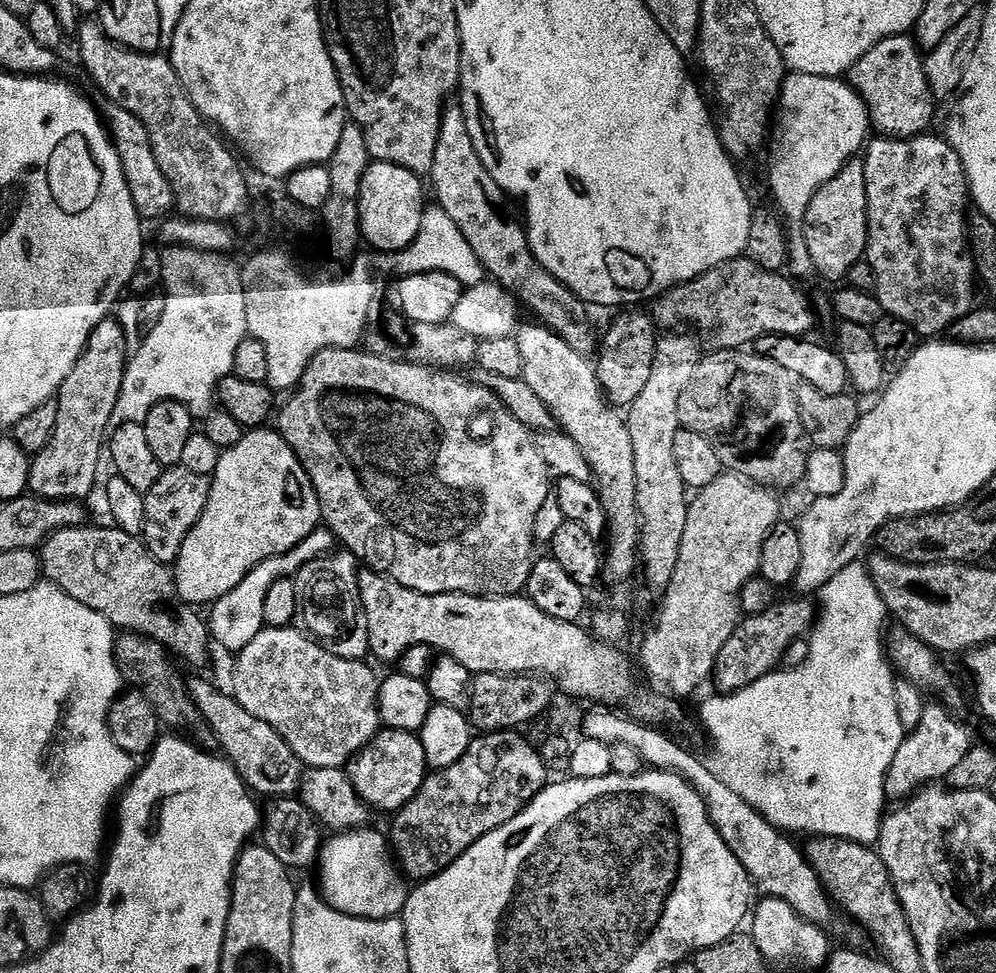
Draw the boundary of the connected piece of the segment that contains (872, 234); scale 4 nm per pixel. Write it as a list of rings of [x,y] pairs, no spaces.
[[[925,134],[913,136],[911,140],[893,140],[891,138],[876,138],[867,145],[863,153],[864,173],[866,174],[866,198],[868,199],[868,251],[866,258],[874,270],[876,291],[874,293],[883,311],[889,316],[898,318],[914,329],[924,338],[936,338],[947,333],[952,325],[958,322],[967,312],[972,311],[974,301],[972,295],[978,289],[976,266],[972,263],[972,254],[968,246],[968,218],[970,215],[970,189],[968,175],[964,173],[958,154],[939,135]]]

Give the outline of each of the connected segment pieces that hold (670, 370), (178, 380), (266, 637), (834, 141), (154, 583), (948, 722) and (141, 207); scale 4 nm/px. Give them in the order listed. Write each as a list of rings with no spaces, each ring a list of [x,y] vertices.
[[[672,330],[656,342],[653,370],[642,394],[627,409],[626,419],[634,447],[635,498],[641,518],[642,576],[650,589],[662,594],[677,569],[679,547],[689,514],[688,487],[682,482],[674,457],[674,438],[681,431],[678,398],[694,378],[702,359],[702,344],[695,335]]]
[[[168,246],[163,250],[160,268],[164,271],[166,310],[162,313],[162,322],[158,322],[158,326],[154,326],[143,337],[142,343],[128,361],[122,378],[122,394],[118,394],[118,406],[114,406],[114,414],[110,418],[110,429],[123,424],[143,424],[150,410],[154,410],[158,402],[167,400],[186,406],[193,418],[204,418],[217,403],[220,383],[233,375],[238,346],[248,336],[246,294],[241,269],[237,265],[235,268],[227,255],[218,252],[179,246]]]
[[[266,626],[258,634],[254,634],[252,641],[238,653],[235,660],[236,673],[232,676],[232,687],[230,687],[232,696],[250,714],[254,714],[254,718],[262,718],[262,722],[266,722],[266,726],[274,726],[274,730],[278,730],[280,737],[292,747],[294,754],[300,760],[301,764],[308,768],[344,768],[381,731],[378,676],[375,676],[367,668],[367,663],[364,660],[347,660],[346,658],[338,658],[334,654],[330,654],[330,650],[326,650],[321,644],[316,643],[307,632],[301,630],[299,627],[269,628]]]
[[[789,71],[780,91],[768,148],[768,182],[779,213],[788,212],[794,218],[806,214],[818,189],[836,177],[869,143],[868,132],[866,102],[847,79]]]
[[[115,526],[88,527],[63,528],[44,541],[38,552],[43,579],[70,594],[74,602],[82,602],[82,606],[90,606],[90,610],[102,614],[112,623],[113,629],[149,636],[167,648],[173,657],[181,656],[188,664],[206,663],[210,633],[205,617],[200,617],[193,605],[181,600],[173,569],[154,558],[140,536],[131,536]]]
[[[940,702],[925,703],[922,710],[922,722],[912,732],[905,735],[902,746],[898,746],[898,754],[894,754],[894,762],[890,762],[890,770],[886,774],[884,794],[889,801],[903,802],[916,795],[922,788],[947,781],[950,770],[966,758],[966,754],[974,746],[974,739],[964,724],[959,724],[948,712],[949,709]]]
[[[111,102],[105,105],[102,116],[106,121],[108,135],[112,138],[112,145],[118,150],[118,158],[126,174],[126,186],[130,186],[130,198],[134,198],[138,214],[145,221],[159,221],[167,217],[173,211],[176,199],[170,182],[166,182],[166,174],[162,174],[162,166],[158,166],[158,158],[154,158],[154,146],[150,146],[150,134],[146,134],[146,126],[142,126],[142,122],[138,122],[130,110],[122,110],[122,106]]]

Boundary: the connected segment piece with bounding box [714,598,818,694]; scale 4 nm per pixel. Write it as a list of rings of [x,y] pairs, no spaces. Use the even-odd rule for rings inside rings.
[[[796,598],[800,600],[784,600],[774,602],[770,607],[745,615],[740,625],[730,634],[726,646],[722,646],[722,654],[718,654],[714,684],[721,693],[737,692],[754,682],[758,678],[769,676],[771,672],[781,667],[786,650],[794,642],[805,639],[811,633],[817,619],[818,608],[811,599]]]

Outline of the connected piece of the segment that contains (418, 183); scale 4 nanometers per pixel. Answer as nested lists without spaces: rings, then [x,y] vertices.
[[[369,163],[360,191],[360,234],[363,243],[387,254],[410,247],[414,238],[418,238],[418,226],[422,226],[426,207],[424,188],[426,192],[425,181],[402,166]]]

